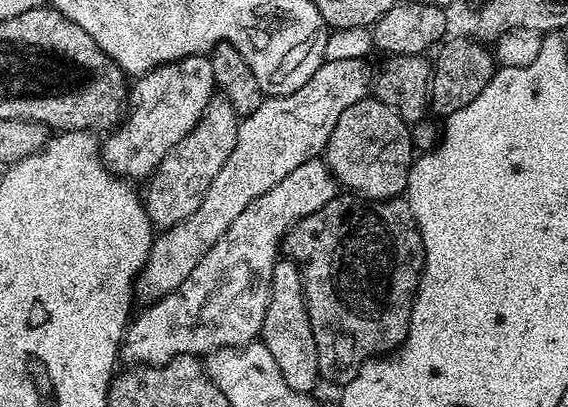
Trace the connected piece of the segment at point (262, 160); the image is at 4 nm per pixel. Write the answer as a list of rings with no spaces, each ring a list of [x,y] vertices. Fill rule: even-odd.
[[[363,58],[323,61],[317,70],[312,71],[310,80],[306,80],[306,84],[297,91],[265,97],[253,114],[239,119],[234,150],[222,165],[218,176],[211,181],[210,188],[206,189],[205,198],[198,205],[198,210],[184,222],[153,237],[146,264],[134,283],[134,298],[137,303],[151,304],[159,298],[165,298],[170,291],[177,290],[182,280],[186,280],[186,276],[190,276],[190,272],[198,268],[198,260],[202,260],[202,256],[220,239],[222,232],[226,232],[226,228],[230,228],[230,224],[234,224],[234,220],[238,220],[238,216],[242,216],[242,212],[246,212],[246,208],[250,208],[250,204],[254,204],[258,196],[270,192],[274,184],[286,180],[286,176],[290,176],[290,172],[294,172],[298,164],[306,164],[312,158],[320,158],[325,153],[327,142],[342,112],[352,104],[369,97],[374,74],[371,69],[368,71],[367,64]]]

